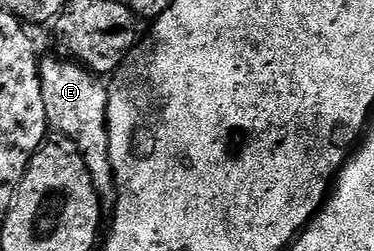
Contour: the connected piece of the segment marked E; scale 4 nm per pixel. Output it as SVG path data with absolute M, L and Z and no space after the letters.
M43 58L39 64L39 79L43 85L43 99L48 123L77 144L85 156L95 190L104 203L114 203L115 169L111 167L109 136L107 135L108 87L102 77L96 76L78 61L62 62L59 58Z

